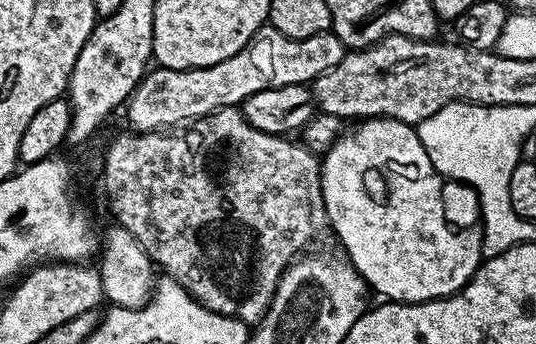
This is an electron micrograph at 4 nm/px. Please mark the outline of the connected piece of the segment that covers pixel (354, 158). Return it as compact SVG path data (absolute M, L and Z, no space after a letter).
M383 116L362 118L355 124L354 132L339 136L320 160L326 218L346 247L345 255L367 285L387 301L423 304L456 294L484 259L482 241L473 231L459 230L446 220L441 202L444 180L432 166L415 125Z

